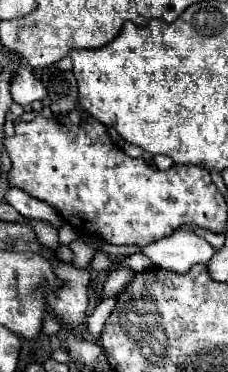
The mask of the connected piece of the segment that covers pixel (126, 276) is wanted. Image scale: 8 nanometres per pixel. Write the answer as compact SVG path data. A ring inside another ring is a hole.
M119 267L117 271L113 271L105 283L103 283L103 291L101 291L101 299L107 299L107 297L113 297L117 295L119 291L123 291L123 287L133 279L135 271L127 269L127 267Z

